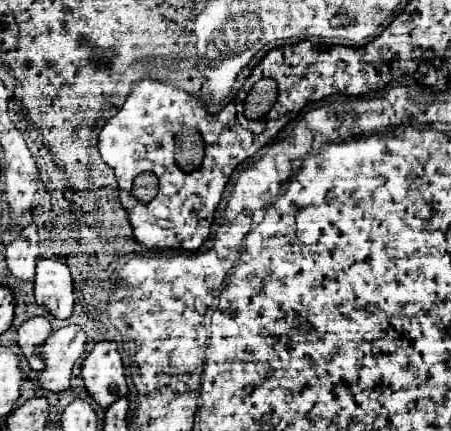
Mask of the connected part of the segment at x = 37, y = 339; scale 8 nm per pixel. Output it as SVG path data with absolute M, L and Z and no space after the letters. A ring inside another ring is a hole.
M31 317L29 321L25 321L21 327L19 327L19 337L17 337L17 343L21 345L31 369L35 371L41 371L45 367L45 363L41 361L41 357L37 357L35 349L41 347L45 343L45 337L49 337L51 333L51 325L45 317Z

